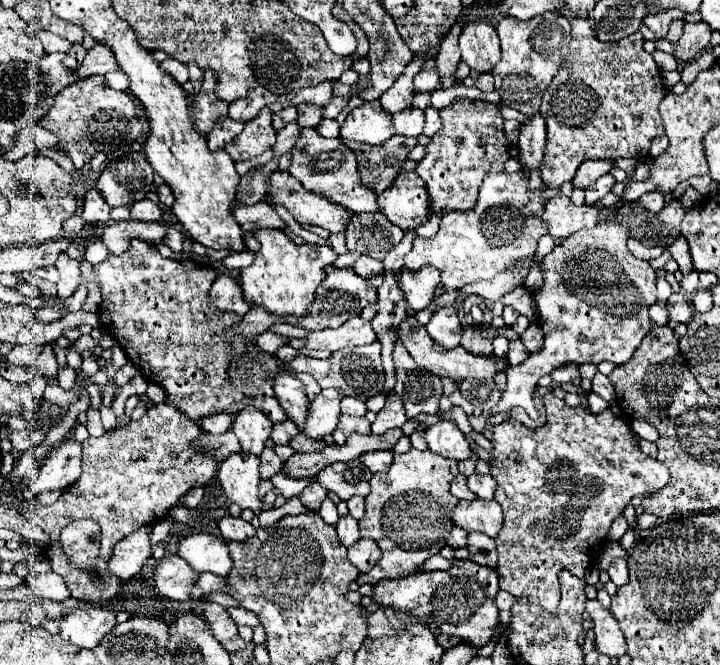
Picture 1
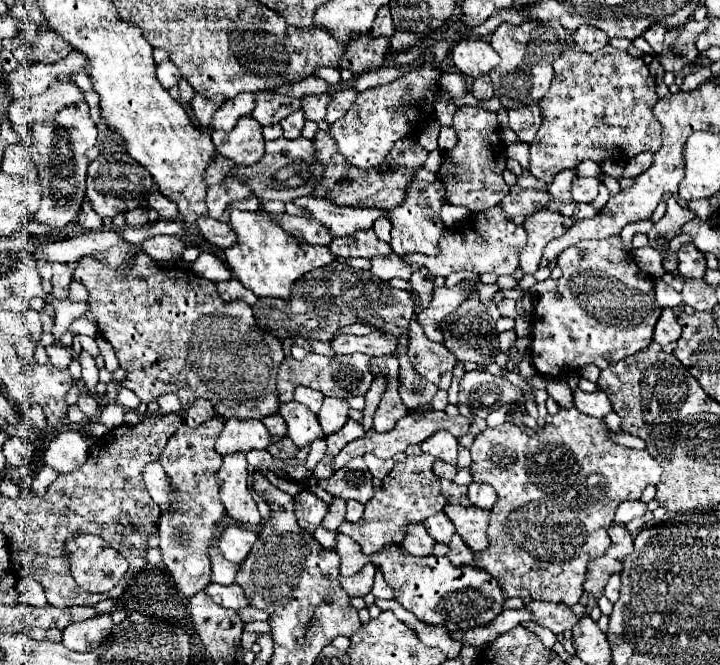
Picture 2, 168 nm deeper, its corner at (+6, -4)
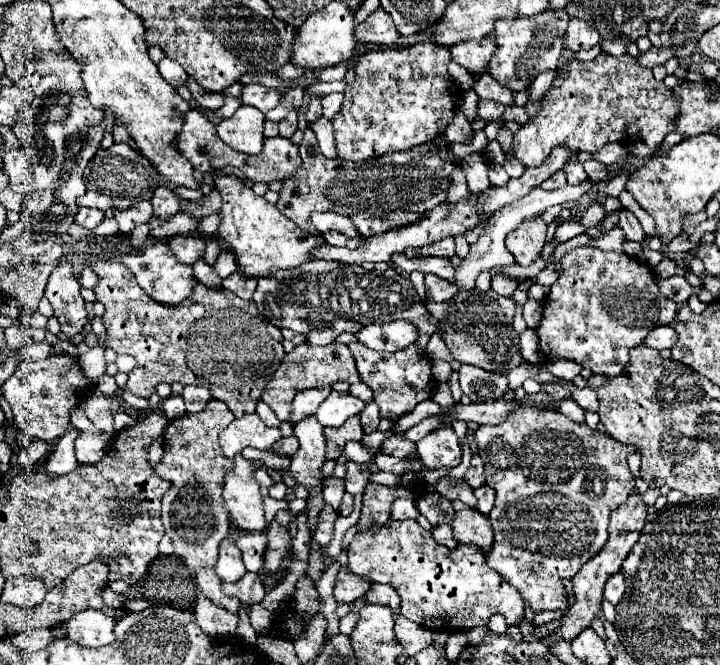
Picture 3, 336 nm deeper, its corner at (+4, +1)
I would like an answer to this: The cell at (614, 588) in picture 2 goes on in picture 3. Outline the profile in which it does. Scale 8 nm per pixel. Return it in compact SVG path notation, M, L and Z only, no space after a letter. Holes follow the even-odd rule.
M621 573L611 575L609 581L607 581L607 585L605 585L605 595L603 597L607 601L611 601L613 605L617 605L621 601L623 593L625 593L625 577Z

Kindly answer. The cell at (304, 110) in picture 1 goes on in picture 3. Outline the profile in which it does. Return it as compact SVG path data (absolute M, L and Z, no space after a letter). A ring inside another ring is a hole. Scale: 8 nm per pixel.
M291 111L283 121L279 121L279 129L283 137L293 137L297 131L297 111Z

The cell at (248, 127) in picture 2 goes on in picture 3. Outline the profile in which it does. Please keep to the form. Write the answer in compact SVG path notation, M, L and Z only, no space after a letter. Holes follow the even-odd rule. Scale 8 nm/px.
M241 105L233 117L217 125L217 133L231 149L253 155L263 149L263 121L265 115L259 109Z

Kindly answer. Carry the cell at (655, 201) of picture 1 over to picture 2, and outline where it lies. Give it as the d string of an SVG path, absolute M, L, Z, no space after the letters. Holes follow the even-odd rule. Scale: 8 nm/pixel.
M609 236L603 240L581 240L579 244L567 248L559 254L557 266L561 268L559 286L553 292L537 296L535 310L531 312L533 322L533 344L531 358L533 366L543 376L569 376L585 364L595 364L597 368L607 368L625 358L625 352L633 354L647 348L653 340L655 322L661 316L661 306L655 300L653 280L639 270L629 252L621 248L619 236Z

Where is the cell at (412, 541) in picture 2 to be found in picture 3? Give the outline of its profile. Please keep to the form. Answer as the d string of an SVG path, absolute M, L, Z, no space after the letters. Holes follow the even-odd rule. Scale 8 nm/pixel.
M399 499L393 503L391 507L391 517L395 521L405 521L405 519L417 519L419 511L415 507L415 503L411 503L409 499Z

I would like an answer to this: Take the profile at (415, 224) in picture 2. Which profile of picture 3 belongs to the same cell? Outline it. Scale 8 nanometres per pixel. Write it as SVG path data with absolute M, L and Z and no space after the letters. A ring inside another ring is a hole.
M447 237L442 241L435 243L435 251L423 251L423 249L417 249L417 253L415 253L413 257L436 256L451 258L453 255L455 255L455 241L453 237Z

